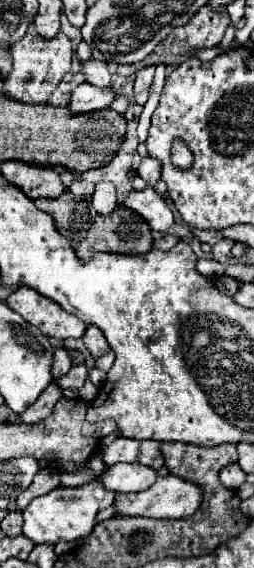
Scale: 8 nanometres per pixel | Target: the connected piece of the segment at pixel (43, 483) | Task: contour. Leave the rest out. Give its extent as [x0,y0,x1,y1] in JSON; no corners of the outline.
[17,468,61,510]

